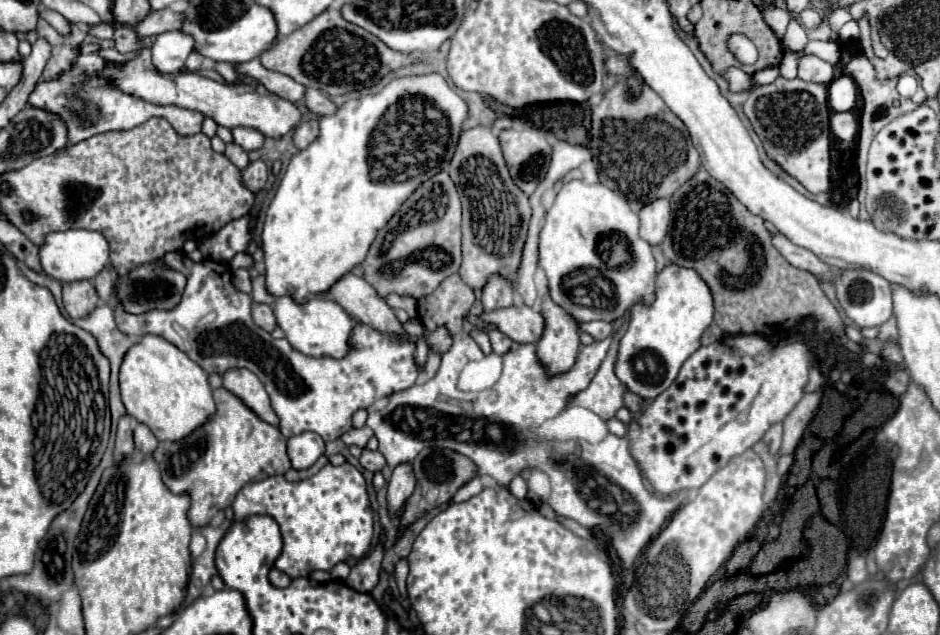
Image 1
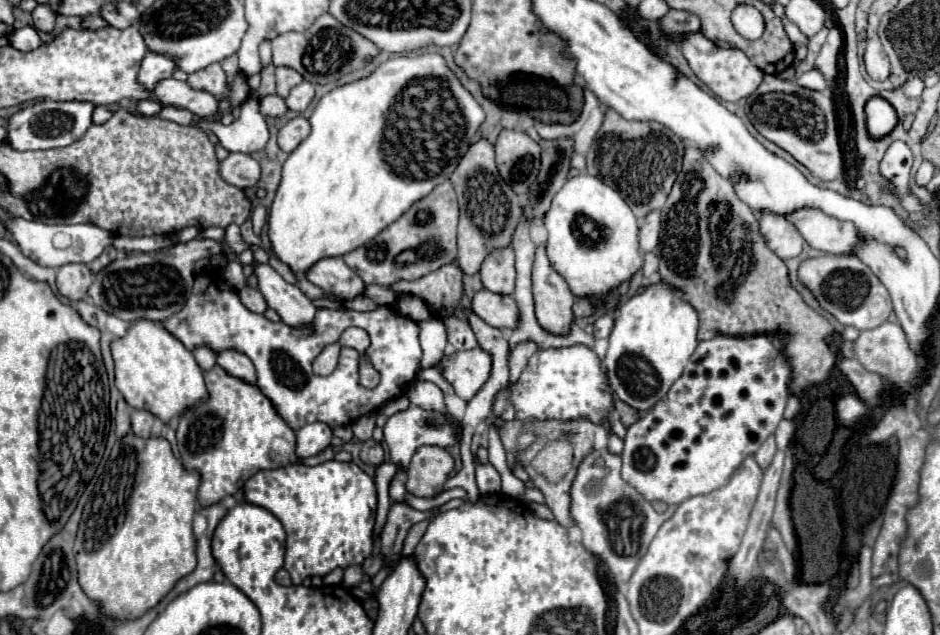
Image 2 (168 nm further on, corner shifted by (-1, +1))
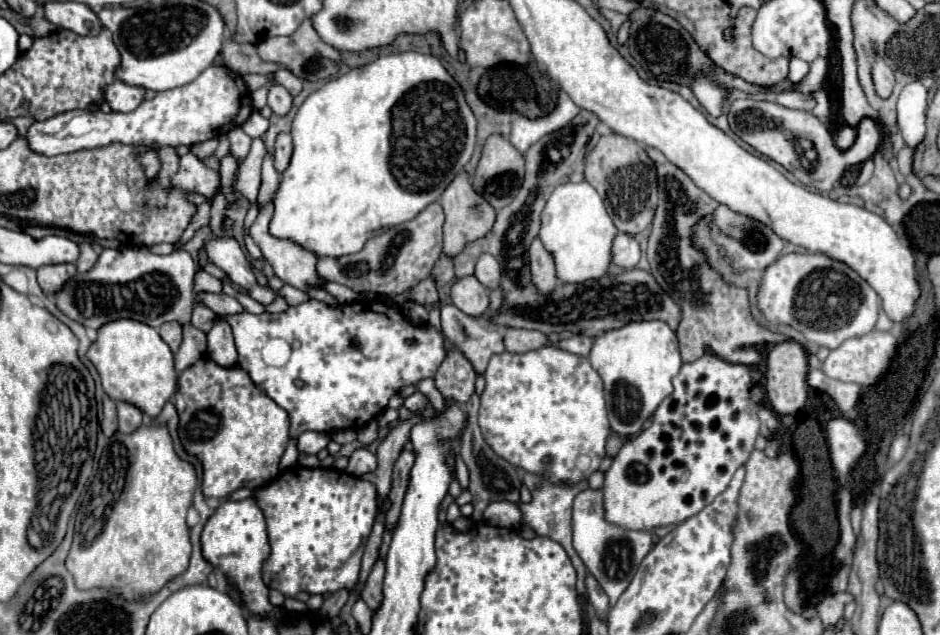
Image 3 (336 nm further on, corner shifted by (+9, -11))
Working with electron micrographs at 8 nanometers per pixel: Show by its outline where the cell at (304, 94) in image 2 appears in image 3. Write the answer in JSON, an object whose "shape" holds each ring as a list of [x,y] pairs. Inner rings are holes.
{"shape":[[[271,85],[267,93],[267,105],[271,105],[273,113],[285,115],[291,109],[291,95],[283,85]]]}

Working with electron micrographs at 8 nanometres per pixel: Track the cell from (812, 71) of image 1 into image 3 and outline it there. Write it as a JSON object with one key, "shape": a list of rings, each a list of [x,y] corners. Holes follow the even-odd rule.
{"shape":[[[783,91],[783,93],[779,93],[775,103],[783,105],[783,107],[791,107],[791,109],[809,109],[809,111],[815,107],[815,101],[811,101],[809,97],[803,97],[797,91]]]}

